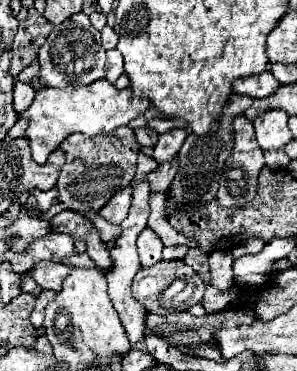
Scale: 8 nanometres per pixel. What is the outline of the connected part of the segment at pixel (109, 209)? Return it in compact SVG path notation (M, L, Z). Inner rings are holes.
M124 187L124 189L116 191L116 193L112 195L112 199L104 205L104 209L100 209L98 213L100 213L106 221L120 225L120 223L124 221L124 217L128 215L128 207L130 207L130 199L132 199L130 193L132 193L130 187Z

